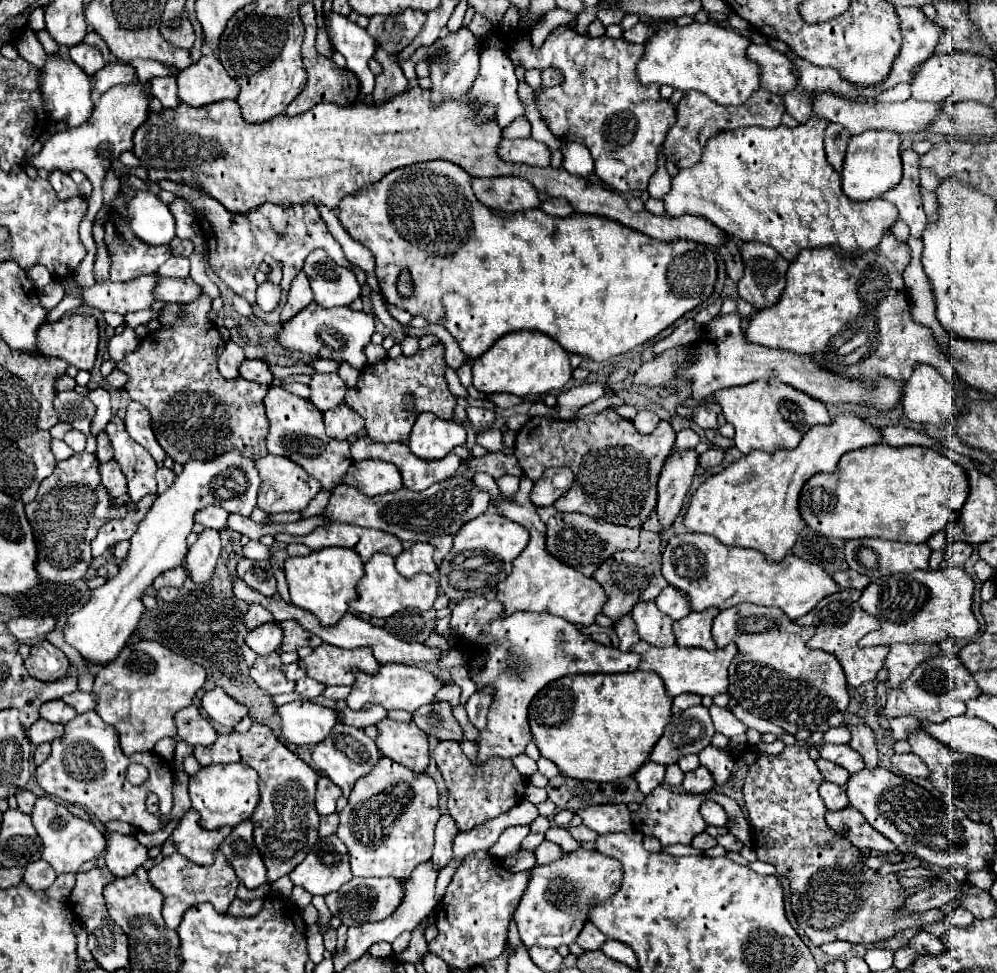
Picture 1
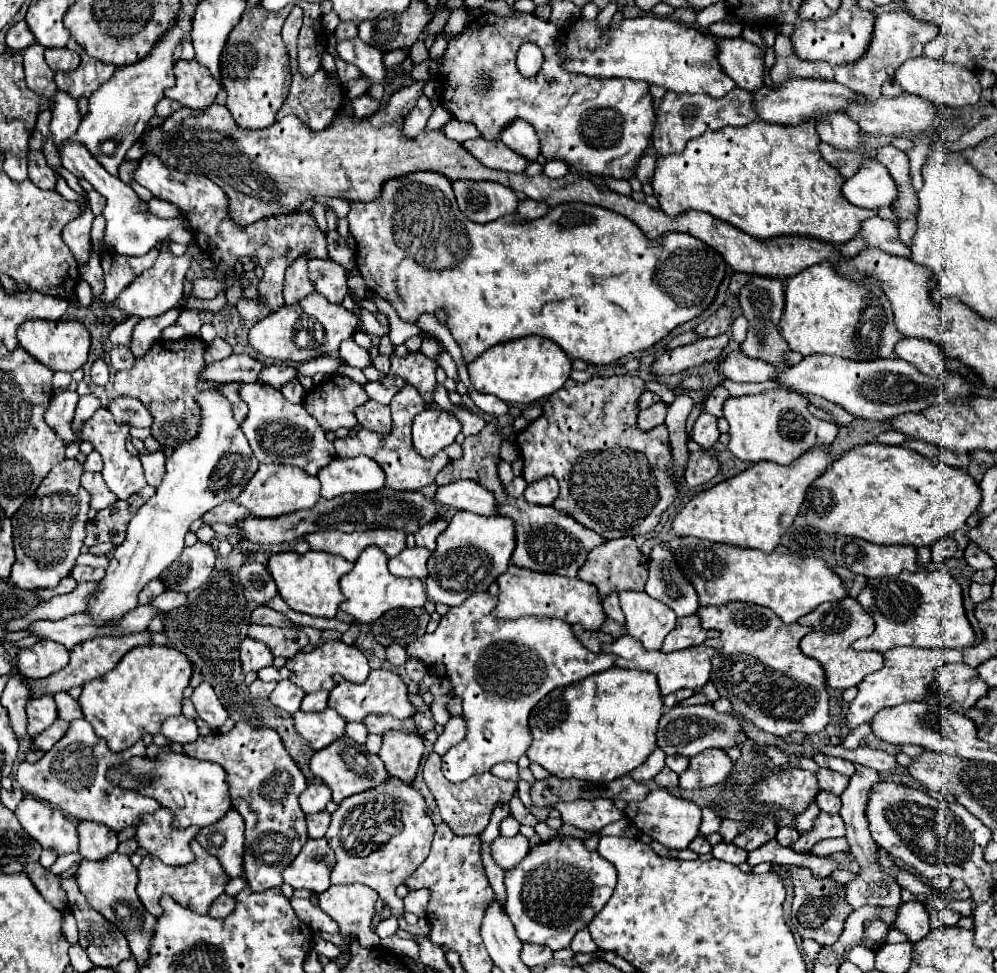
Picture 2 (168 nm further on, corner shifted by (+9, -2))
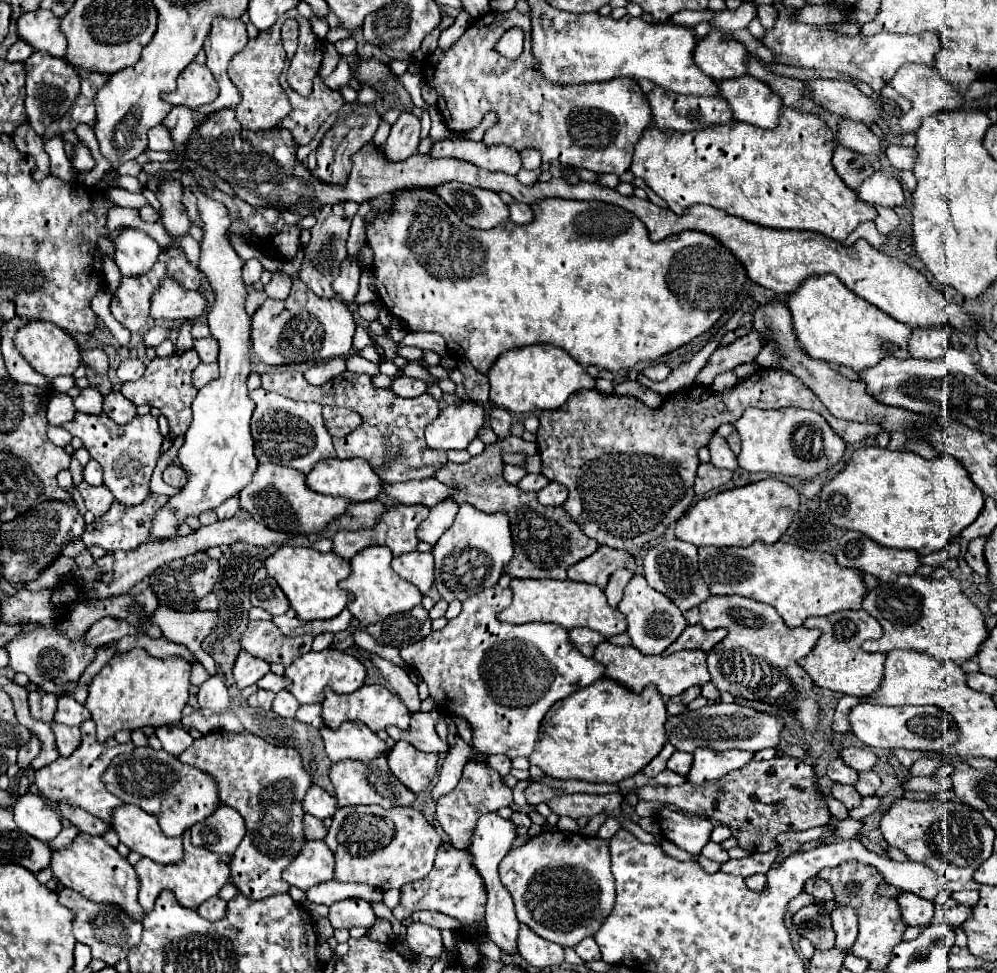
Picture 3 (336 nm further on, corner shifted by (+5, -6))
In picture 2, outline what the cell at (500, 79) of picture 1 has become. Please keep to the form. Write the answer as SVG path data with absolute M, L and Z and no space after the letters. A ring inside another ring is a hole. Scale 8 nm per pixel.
M515 118L511 120L499 134L499 140L509 146L511 150L515 150L517 154L525 156L527 160L535 162L537 154L539 154L539 142L537 142L537 134L533 130L533 126L529 126L525 120Z

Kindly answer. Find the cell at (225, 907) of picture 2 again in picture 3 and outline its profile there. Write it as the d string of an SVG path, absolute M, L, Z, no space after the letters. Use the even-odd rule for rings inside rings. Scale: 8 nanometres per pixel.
M215 896L215 898L205 900L195 912L197 912L199 916L207 918L207 920L221 920L221 918L225 916L225 906L227 906L227 902L221 900L219 896Z

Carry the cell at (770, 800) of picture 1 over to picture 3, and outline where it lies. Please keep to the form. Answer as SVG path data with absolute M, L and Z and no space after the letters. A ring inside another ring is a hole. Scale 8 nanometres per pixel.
M803 906L793 916L793 928L799 936L809 938L817 950L829 950L835 946L835 932L831 928L831 916L823 914L819 906Z

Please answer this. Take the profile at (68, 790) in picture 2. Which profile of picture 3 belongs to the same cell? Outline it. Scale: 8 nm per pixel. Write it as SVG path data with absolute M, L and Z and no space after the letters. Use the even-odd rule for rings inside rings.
M85 720L81 724L81 734L83 734L83 740L81 740L79 750L75 750L75 754L71 754L69 758L57 758L55 762L47 764L45 768L39 768L35 772L35 778L33 778L33 788L37 788L39 794L43 794L47 800L51 800L55 804L57 802L69 802L69 804L81 806L81 808L89 810L91 814L95 814L97 818L101 818L109 824L111 810L115 806L121 806L123 802L105 788L105 784L101 782L101 774L107 770L109 762L117 754L129 752L135 746L133 746L133 742L119 744L119 742L115 742L115 738L109 738L101 744L95 736L95 724L91 720Z

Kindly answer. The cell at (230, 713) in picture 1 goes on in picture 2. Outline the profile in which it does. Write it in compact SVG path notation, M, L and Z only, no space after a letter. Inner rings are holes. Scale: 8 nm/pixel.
M201 682L201 686L195 688L195 692L191 696L191 702L195 704L197 716L201 720L205 720L213 730L217 730L219 726L225 724L229 714L227 714L225 706L219 702L217 694L213 692L213 688L207 682Z

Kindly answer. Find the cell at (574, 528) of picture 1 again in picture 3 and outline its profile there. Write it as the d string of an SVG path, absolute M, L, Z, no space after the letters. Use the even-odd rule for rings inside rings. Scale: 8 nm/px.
M509 436L499 440L493 446L487 446L483 454L473 456L465 464L447 462L441 470L437 470L435 478L451 488L455 488L453 500L459 504L469 502L473 506L479 504L483 512L505 512L511 518L511 536L515 544L515 554L511 562L505 566L505 574L511 578L567 578L567 568L575 562L591 556L599 544L581 534L581 528L567 516L563 508L543 506L537 502L535 492L523 492L517 484L509 484L503 478L503 454L505 452L523 452L537 454L535 442L525 442L523 438ZM481 500L481 502L479 502ZM525 570L525 572L523 572Z

